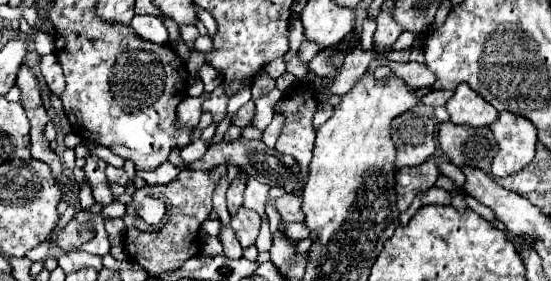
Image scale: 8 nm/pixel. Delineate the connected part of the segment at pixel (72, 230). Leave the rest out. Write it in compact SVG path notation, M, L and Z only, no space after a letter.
M113 202L103 206L97 212L91 210L79 210L69 222L67 226L53 228L53 234L49 236L49 242L53 242L55 246L59 246L65 252L71 250L83 250L89 254L99 254L105 256L109 252L93 252L91 250L91 240L95 238L97 230L103 228L103 220L107 218L121 218L125 214L125 204Z

